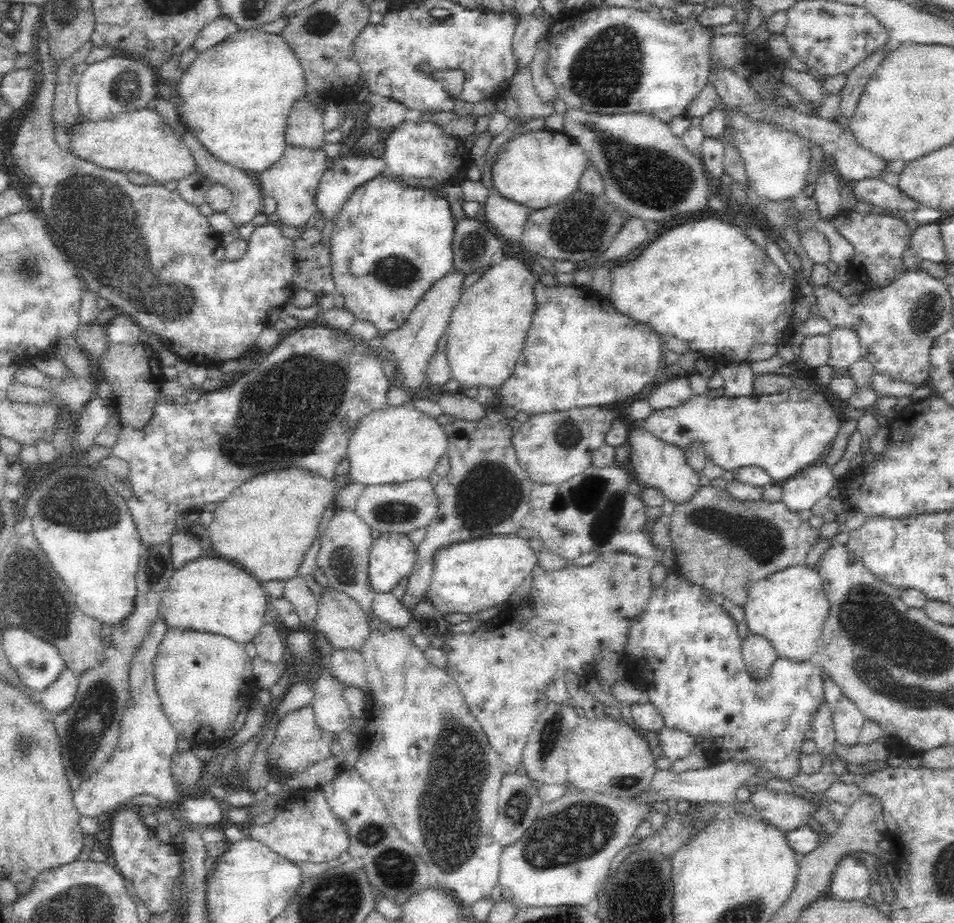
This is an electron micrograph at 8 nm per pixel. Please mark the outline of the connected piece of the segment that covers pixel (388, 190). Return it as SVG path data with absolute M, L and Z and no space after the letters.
M380 173L378 176L371 178L355 188L350 196L342 203L338 210L338 215L334 218L334 231L330 236L329 255L331 258L331 270L333 281L335 284L335 291L343 294L344 306L348 312L354 315L354 318L370 321L382 337L390 331L401 329L402 324L409 317L411 310L421 300L424 293L436 282L439 278L451 272L454 267L454 253L452 250L453 234L455 231L456 222L454 222L454 214L450 209L450 203L446 200L446 194L432 190L432 188L415 188L410 184L404 184L400 180L396 180L396 176L388 173Z

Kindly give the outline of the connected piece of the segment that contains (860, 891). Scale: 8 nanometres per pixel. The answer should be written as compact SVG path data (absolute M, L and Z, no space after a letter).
M846 856L834 870L828 893L842 900L864 900L869 897L873 885L871 877L862 859Z

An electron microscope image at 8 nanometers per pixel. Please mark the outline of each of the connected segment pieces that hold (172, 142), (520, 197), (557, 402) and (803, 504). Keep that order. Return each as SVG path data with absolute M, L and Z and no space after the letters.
M153 107L110 115L99 120L82 119L68 129L68 134L68 152L102 168L147 174L162 184L196 172L190 149Z
M526 130L502 146L490 172L496 192L533 209L543 209L569 197L577 188L580 175L588 164L586 153L574 137L561 131Z
M539 280L534 284L534 294L536 295L536 312L532 318L532 326L526 338L526 346L517 356L514 370L512 374L502 382L498 388L503 402L508 406L513 407L517 411L526 412L526 414L540 414L541 412L554 412L566 409L571 409L577 406L594 406L610 404L618 400L626 400L634 394L640 394L644 389L652 386L658 370L660 370L660 358L664 352L662 346L661 335L650 326L648 323L632 320L626 315L620 314L618 310L612 306L609 298L597 293L592 288L580 288L576 286L560 286L558 284L548 286L544 285L543 280Z
M819 463L808 466L779 484L782 487L780 503L797 513L811 510L820 499L828 496L835 482L830 468Z

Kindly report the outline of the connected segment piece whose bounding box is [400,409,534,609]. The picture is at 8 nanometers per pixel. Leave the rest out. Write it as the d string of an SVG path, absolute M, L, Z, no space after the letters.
M487 410L478 419L456 419L444 424L447 436L447 455L450 470L444 478L434 479L433 486L438 497L438 512L429 522L426 538L420 542L416 560L403 604L413 609L421 597L426 596L434 570L434 556L445 547L496 534L516 534L523 527L523 520L530 509L530 494L534 488L517 459L512 438L512 427L502 410Z

